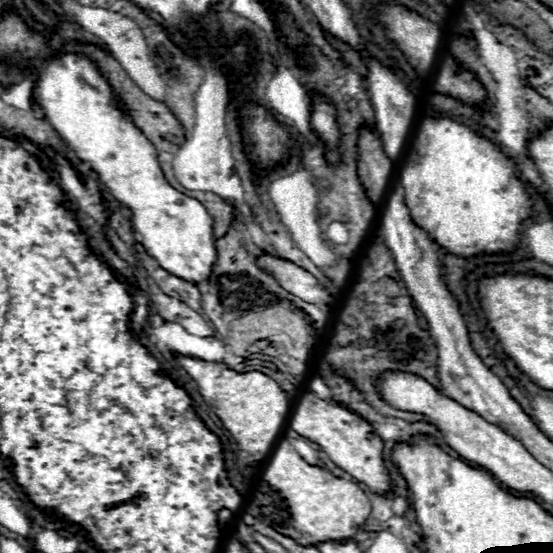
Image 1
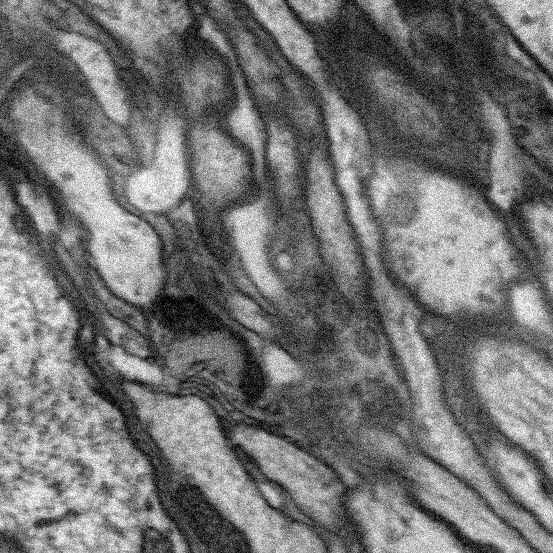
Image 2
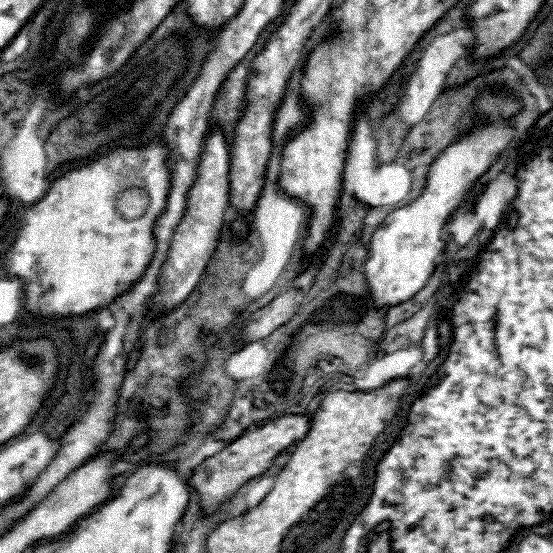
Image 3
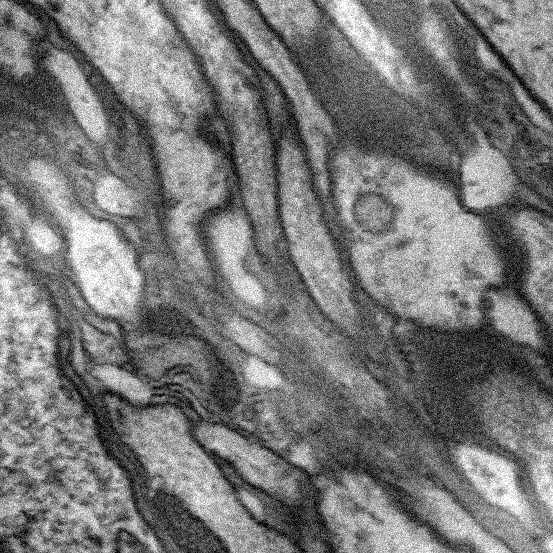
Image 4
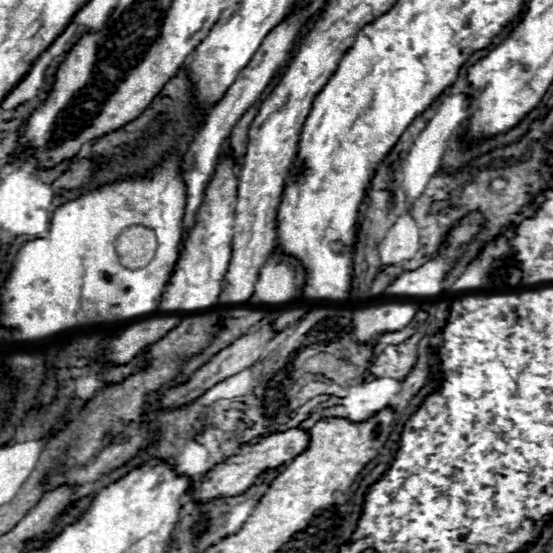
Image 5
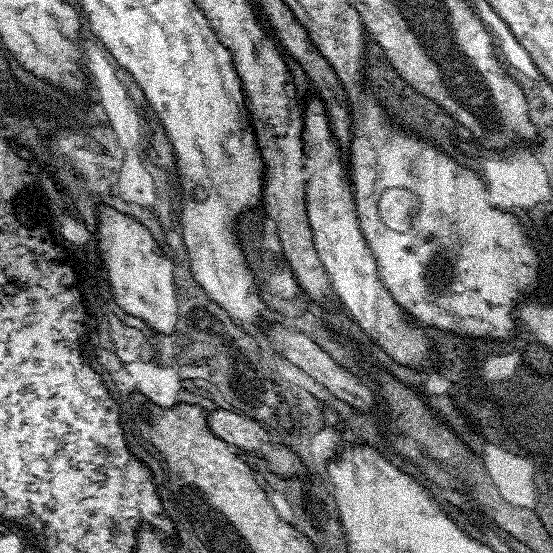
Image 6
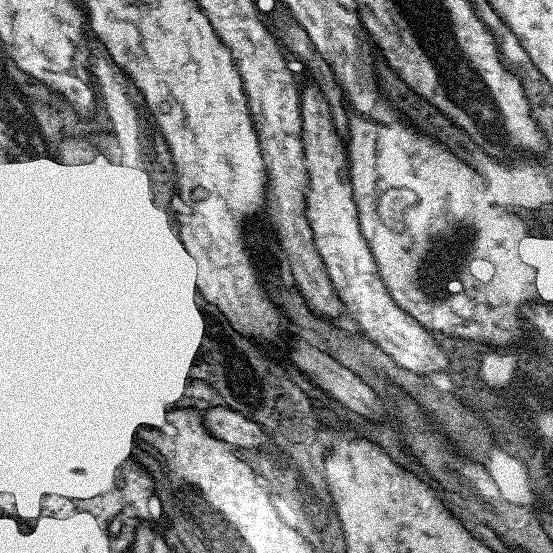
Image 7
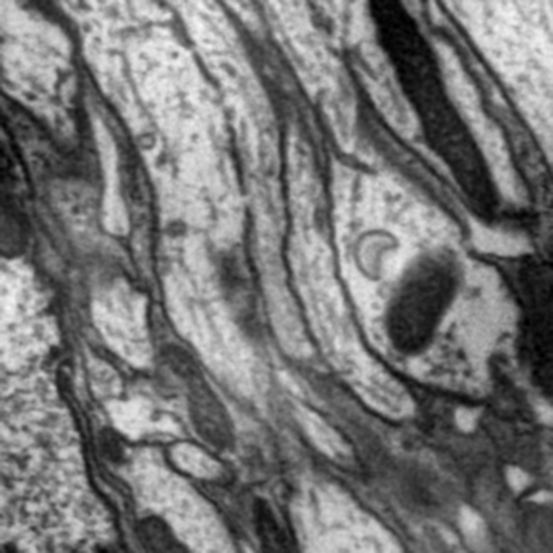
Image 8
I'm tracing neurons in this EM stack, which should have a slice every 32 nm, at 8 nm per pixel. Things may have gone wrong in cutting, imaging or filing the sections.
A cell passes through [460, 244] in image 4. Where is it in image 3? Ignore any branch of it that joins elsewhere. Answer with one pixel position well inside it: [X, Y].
[75, 254]

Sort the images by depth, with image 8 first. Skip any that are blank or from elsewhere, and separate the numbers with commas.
8, 7, 6, 5, 4, 3, 2, 1

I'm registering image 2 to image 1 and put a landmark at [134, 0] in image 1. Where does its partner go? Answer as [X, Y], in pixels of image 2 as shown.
[106, 24]

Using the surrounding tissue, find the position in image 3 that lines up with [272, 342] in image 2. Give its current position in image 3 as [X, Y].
[260, 336]

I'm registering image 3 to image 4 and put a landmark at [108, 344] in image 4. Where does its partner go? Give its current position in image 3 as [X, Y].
[399, 332]

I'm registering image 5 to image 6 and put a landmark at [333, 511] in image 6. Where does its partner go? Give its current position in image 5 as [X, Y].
[183, 522]

